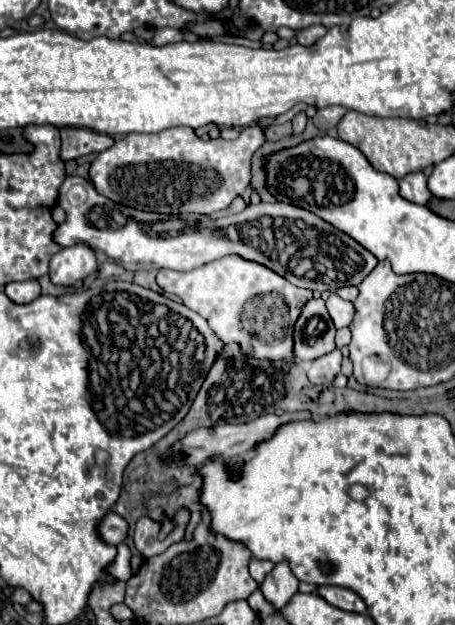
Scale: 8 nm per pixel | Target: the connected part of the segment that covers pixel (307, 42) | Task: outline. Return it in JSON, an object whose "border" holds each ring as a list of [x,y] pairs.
{"border":[[[312,25],[312,27],[306,27],[306,29],[298,31],[296,41],[298,41],[300,45],[304,45],[304,47],[310,47],[310,45],[314,45],[318,39],[322,39],[322,35],[326,35],[326,27],[322,27],[322,25]]]}

